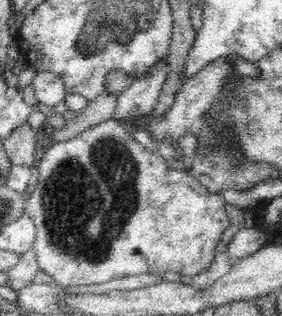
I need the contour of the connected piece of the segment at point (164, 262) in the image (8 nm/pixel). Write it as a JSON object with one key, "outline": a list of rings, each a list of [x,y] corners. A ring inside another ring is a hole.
{"outline":[[[114,118],[105,120],[95,127],[86,129],[78,136],[64,142],[52,143],[44,155],[40,156],[36,164],[34,184],[26,194],[25,210],[33,220],[36,238],[33,249],[39,264],[39,269],[50,274],[55,282],[67,289],[76,290],[79,286],[90,284],[104,284],[115,278],[126,278],[134,274],[163,274],[165,272],[179,272],[181,275],[196,276],[206,270],[214,258],[215,244],[219,236],[229,227],[230,218],[226,213],[226,203],[219,194],[210,192],[202,186],[188,171],[170,168],[166,159],[150,149],[146,149],[130,137],[131,127]]]}

